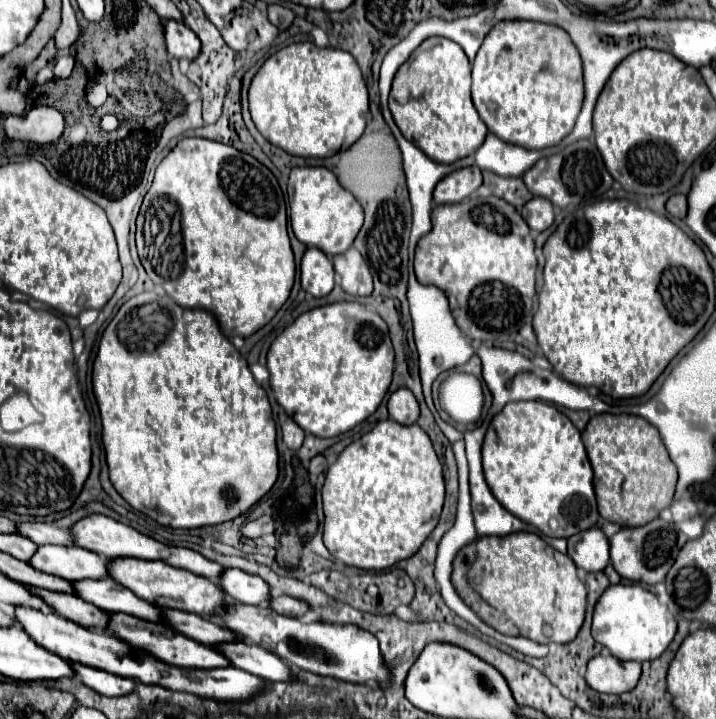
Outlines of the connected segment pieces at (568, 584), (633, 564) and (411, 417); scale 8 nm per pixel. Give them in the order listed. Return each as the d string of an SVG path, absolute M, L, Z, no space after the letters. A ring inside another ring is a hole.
M514 532L504 538L482 536L476 542L470 542L468 548L462 548L458 552L458 558L466 560L466 552L470 550L474 552L474 548L476 548L476 558L472 558L472 562L468 562L466 566L468 584L480 592L486 604L490 604L500 614L508 616L518 626L524 638L530 638L542 644L550 644L550 642L566 644L576 638L586 614L586 586L584 582L580 582L577 567L574 566L568 554L554 550L538 534L532 534L532 532Z
M660 518L636 526L636 528L622 528L610 538L610 560L614 570L632 582L644 582L644 584L656 584L662 582L670 570L670 566L676 560L676 554L680 548L688 542L688 536L680 532L680 528L672 522L664 522Z
M398 388L388 398L388 412L390 418L400 424L414 424L420 414L420 408L414 394L408 388Z

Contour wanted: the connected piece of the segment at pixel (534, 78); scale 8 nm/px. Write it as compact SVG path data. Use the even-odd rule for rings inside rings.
M504 20L486 34L472 64L472 100L488 130L500 140L532 150L556 146L574 128L582 98L582 62L566 30L532 20Z

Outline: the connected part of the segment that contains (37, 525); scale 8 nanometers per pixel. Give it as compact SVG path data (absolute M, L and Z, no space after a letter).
M22 522L16 524L20 536L26 536L28 540L34 540L34 544L72 544L72 538L68 530L60 530L46 522Z

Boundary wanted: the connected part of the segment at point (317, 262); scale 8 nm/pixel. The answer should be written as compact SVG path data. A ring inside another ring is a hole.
M318 248L306 250L300 262L300 282L302 290L310 292L316 298L330 294L330 290L334 288L334 268L322 250Z

